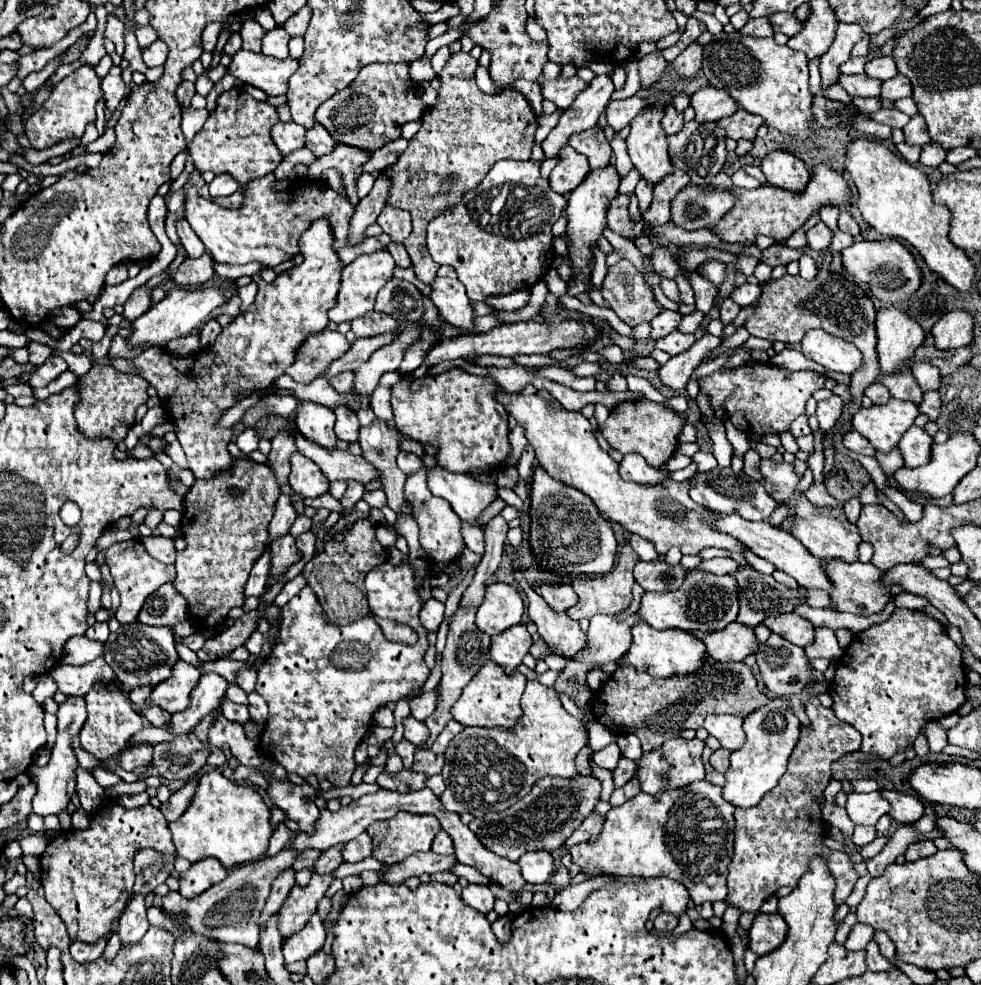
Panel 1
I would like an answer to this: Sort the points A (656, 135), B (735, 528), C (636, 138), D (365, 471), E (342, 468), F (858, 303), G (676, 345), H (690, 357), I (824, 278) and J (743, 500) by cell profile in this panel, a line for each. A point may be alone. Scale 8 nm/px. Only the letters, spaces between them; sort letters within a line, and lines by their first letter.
A C
B
D E
F I
G
H
J

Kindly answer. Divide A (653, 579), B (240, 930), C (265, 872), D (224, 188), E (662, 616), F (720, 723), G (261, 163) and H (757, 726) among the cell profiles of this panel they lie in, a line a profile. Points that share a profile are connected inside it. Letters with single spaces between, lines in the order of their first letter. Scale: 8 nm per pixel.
A
B C
D
E
F
G
H

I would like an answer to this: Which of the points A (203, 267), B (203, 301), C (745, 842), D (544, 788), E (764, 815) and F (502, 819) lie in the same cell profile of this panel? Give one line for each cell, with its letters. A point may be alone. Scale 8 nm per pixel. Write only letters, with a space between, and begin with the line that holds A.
A
B
C E
D F

